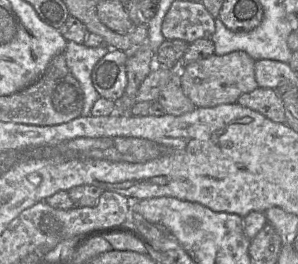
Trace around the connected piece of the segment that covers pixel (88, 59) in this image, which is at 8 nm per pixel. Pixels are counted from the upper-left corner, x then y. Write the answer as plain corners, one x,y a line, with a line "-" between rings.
67,41
63,55
66,65
74,78
78,81
83,92
82,117
91,116
91,109
94,103
100,98
95,90
91,74
97,62
105,56
111,48
98,47
90,48
82,44

